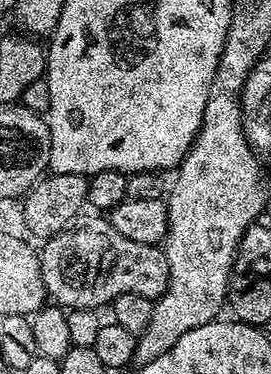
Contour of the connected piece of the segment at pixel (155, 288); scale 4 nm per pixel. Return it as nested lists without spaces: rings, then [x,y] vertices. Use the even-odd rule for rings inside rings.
[[[102,214],[83,215],[69,224],[63,232],[49,237],[46,244],[40,248],[38,261],[44,278],[47,297],[55,305],[63,309],[93,308],[113,305],[114,299],[120,294],[140,294],[144,298],[157,302],[170,286],[170,270],[166,261],[165,251],[161,247],[144,242],[132,242],[132,238],[124,238],[116,226],[112,226],[109,219]]]

